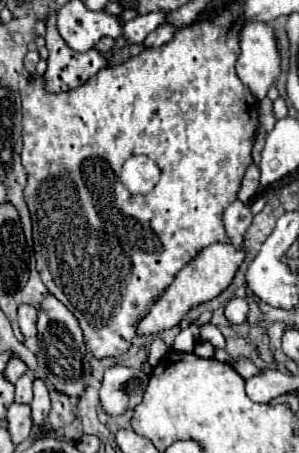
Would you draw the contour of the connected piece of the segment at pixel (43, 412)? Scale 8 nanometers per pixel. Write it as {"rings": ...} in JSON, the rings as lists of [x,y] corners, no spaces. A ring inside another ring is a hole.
{"rings":[[[43,380],[33,382],[33,394],[35,394],[35,398],[29,404],[33,424],[39,428],[45,428],[51,434],[51,428],[47,428],[47,416],[51,410],[51,400],[49,400],[49,392],[47,392],[47,386]]]}

